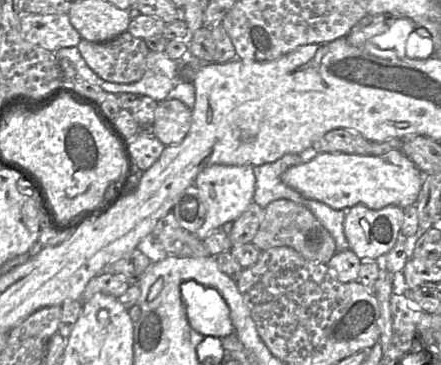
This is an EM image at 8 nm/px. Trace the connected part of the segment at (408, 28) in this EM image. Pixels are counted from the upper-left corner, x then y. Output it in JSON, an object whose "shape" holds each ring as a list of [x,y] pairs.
{"shape":[[[386,16],[383,20],[388,28],[373,36],[370,42],[382,50],[391,50],[398,58],[405,56],[405,46],[415,42],[413,32],[417,30],[415,23],[403,16]]]}

